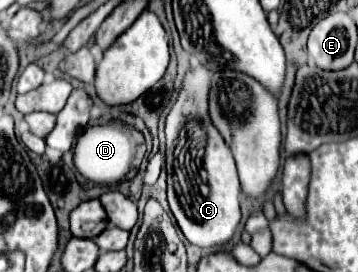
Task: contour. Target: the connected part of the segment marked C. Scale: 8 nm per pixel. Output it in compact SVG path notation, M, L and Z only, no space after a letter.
M197 67L185 75L183 89L165 119L167 135L167 201L189 243L217 251L227 245L241 223L241 189L233 155L207 113L209 71Z

